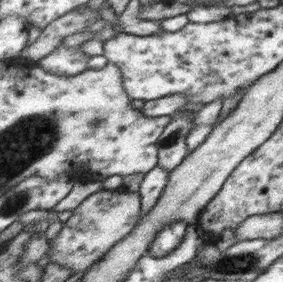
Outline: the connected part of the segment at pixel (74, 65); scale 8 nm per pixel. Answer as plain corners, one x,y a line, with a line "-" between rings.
62,44
58,45
50,55
36,62
40,69
56,76
74,76
87,69
87,61
90,57
82,53
81,44
74,49
66,49

